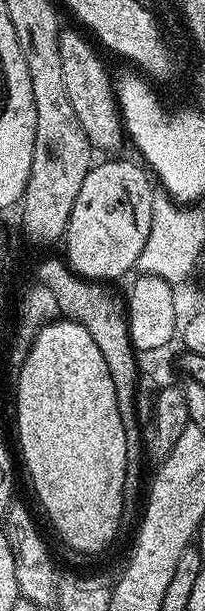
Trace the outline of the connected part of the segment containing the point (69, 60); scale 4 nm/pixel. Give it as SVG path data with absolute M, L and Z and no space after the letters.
M65 31L58 41L59 59L63 63L63 87L67 87L67 99L71 99L75 115L79 115L79 123L89 144L97 151L119 148L121 140L125 141L127 136L122 126L110 70L105 70L105 65L97 58L96 51L79 34Z

